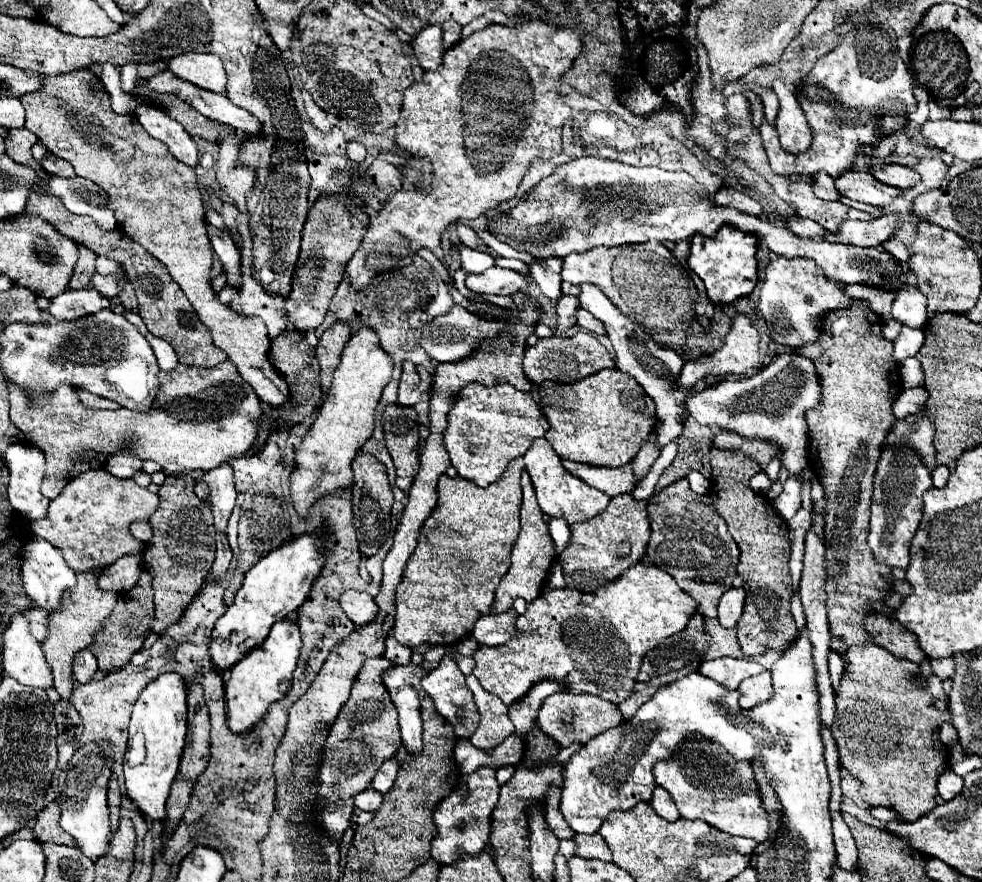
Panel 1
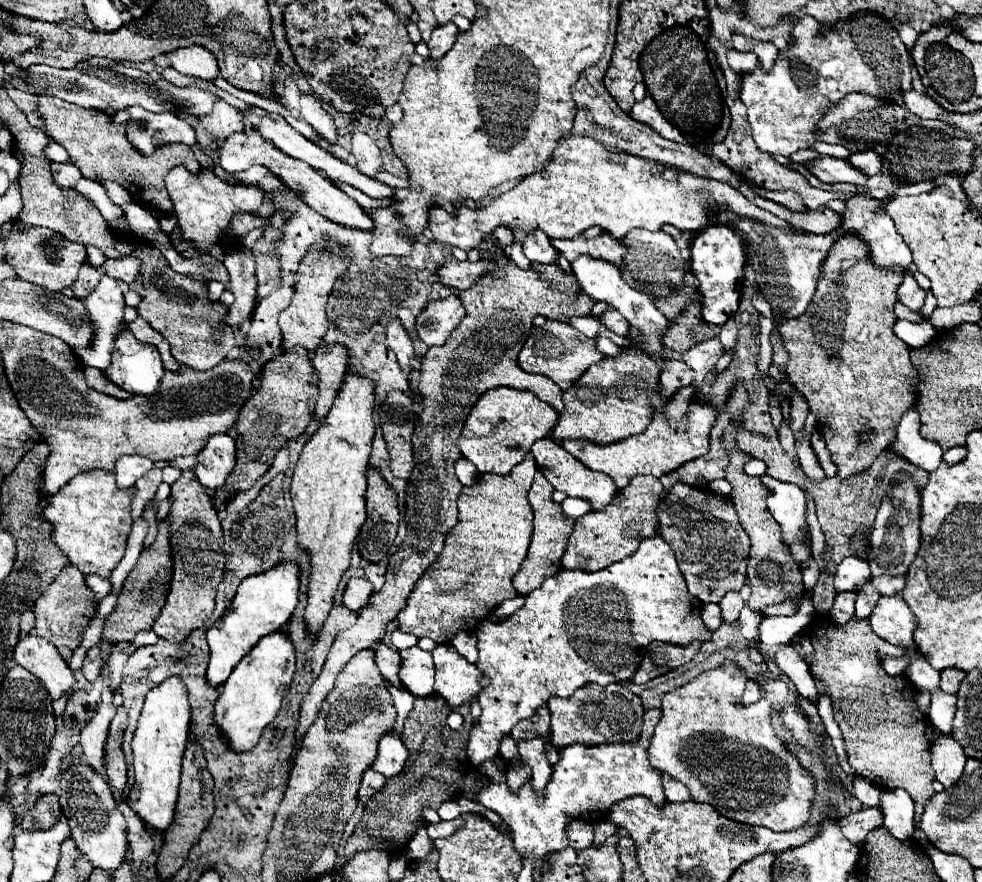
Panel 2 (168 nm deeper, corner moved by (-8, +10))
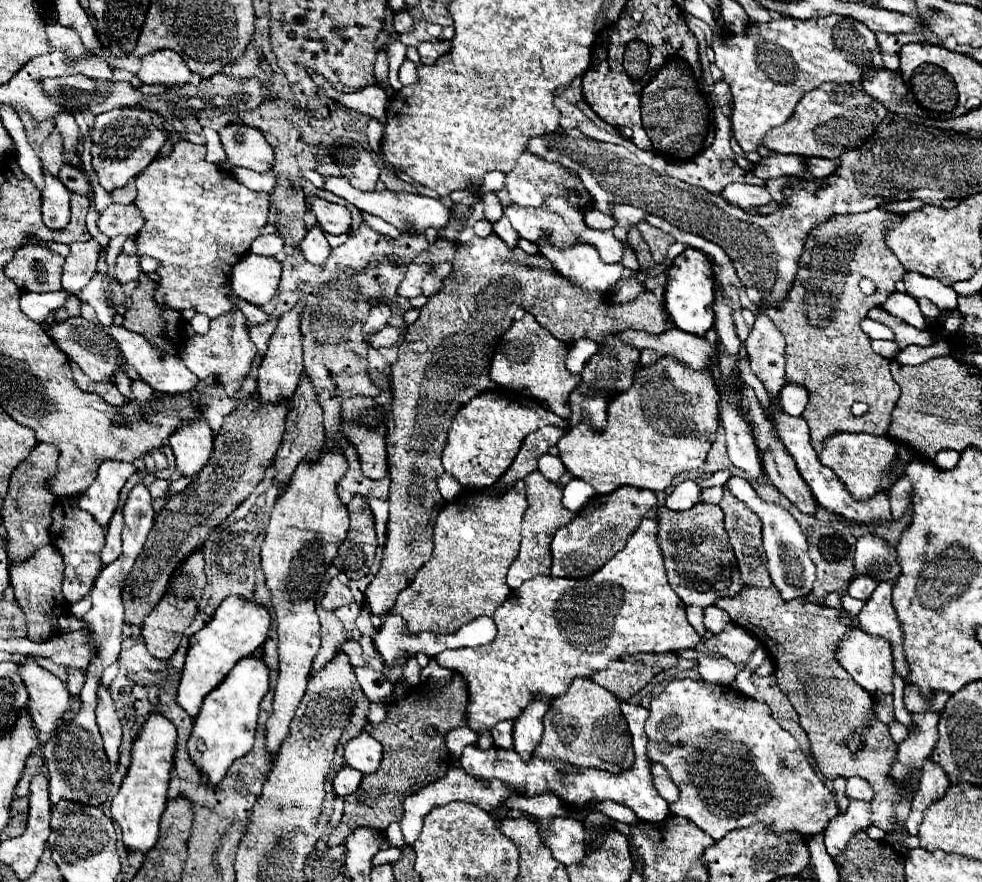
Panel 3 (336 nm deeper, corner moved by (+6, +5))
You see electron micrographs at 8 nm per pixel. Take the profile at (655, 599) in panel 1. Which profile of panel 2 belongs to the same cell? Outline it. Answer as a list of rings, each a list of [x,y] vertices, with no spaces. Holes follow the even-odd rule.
[[[659,535],[641,541],[633,555],[597,573],[561,569],[557,575],[547,577],[539,589],[527,595],[525,605],[507,621],[495,625],[485,619],[475,631],[479,649],[477,667],[491,683],[479,693],[483,713],[469,737],[467,755],[471,763],[479,767],[483,761],[493,759],[497,755],[501,735],[509,733],[517,721],[531,717],[551,695],[569,697],[585,683],[611,685],[631,681],[639,661],[643,659],[645,647],[651,641],[675,645],[689,645],[695,639],[707,641],[711,631],[701,621],[701,609],[703,603],[689,595],[673,551]]]

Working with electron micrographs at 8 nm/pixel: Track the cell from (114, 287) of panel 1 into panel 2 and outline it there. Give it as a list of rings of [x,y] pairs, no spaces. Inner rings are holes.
[[[121,257],[121,259],[107,259],[103,265],[103,273],[113,277],[115,281],[125,281],[133,283],[135,277],[139,275],[139,265],[141,261],[135,257]]]

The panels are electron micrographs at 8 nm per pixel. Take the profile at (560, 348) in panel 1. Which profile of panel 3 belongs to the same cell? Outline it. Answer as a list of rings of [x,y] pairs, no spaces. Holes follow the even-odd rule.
[[[527,312],[519,322],[513,322],[509,330],[503,334],[501,344],[491,360],[489,380],[505,390],[515,390],[543,400],[553,414],[569,418],[569,394],[577,388],[577,384],[581,384],[581,378],[565,368],[565,356],[567,344],[553,338],[533,318],[533,314]]]

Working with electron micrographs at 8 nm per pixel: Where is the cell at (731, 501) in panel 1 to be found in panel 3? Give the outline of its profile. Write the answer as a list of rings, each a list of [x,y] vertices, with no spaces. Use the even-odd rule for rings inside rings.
[[[725,490],[719,506],[725,512],[725,530],[729,534],[731,546],[735,550],[737,566],[741,570],[745,586],[769,588],[771,578],[769,578],[769,572],[767,572],[767,566],[765,566],[765,552],[763,552],[763,544],[761,544],[761,520],[759,520],[759,516],[753,510],[749,510],[749,506],[745,506],[741,500],[737,500],[733,494],[729,494],[729,490]]]

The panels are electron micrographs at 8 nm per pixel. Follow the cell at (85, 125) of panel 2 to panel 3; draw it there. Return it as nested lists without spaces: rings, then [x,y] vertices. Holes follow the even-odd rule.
[[[59,114],[55,120],[55,126],[59,128],[61,136],[63,136],[63,144],[65,144],[65,160],[73,166],[79,166],[79,156],[75,152],[77,146],[77,136],[79,136],[79,128],[77,122],[73,118],[73,114]]]

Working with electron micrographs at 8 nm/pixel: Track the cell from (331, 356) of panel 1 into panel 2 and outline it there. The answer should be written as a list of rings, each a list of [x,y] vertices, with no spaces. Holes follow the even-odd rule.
[[[321,345],[315,349],[315,355],[311,355],[313,367],[319,375],[319,399],[315,405],[315,417],[323,419],[333,399],[343,383],[343,373],[347,371],[347,349],[341,345]]]

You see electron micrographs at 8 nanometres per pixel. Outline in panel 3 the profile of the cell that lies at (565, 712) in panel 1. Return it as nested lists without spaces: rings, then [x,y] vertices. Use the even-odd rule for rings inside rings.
[[[575,678],[569,690],[553,698],[549,712],[543,718],[545,730],[533,758],[551,760],[557,768],[597,768],[605,772],[625,772],[633,766],[633,746],[627,722],[619,710],[617,698],[591,682],[591,678]]]

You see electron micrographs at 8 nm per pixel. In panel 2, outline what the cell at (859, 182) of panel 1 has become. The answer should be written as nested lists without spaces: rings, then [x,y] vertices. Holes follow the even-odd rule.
[[[823,157],[813,161],[811,173],[823,181],[823,183],[853,183],[857,187],[863,187],[867,183],[867,175],[853,167],[845,159],[835,159],[835,157]]]

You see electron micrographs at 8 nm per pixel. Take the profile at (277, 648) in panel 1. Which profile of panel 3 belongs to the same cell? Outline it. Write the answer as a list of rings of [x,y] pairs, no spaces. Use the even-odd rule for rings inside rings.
[[[243,658],[233,670],[227,674],[225,682],[221,682],[213,694],[203,700],[203,708],[193,722],[193,732],[187,740],[187,750],[191,762],[199,768],[199,772],[207,778],[207,784],[217,786],[233,760],[237,756],[245,756],[253,746],[253,736],[257,728],[259,702],[269,692],[269,668],[261,658]]]

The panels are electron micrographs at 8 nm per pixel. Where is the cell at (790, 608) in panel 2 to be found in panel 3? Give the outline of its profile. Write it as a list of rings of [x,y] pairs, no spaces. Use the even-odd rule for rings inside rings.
[[[771,586],[771,588],[743,588],[739,596],[721,598],[715,602],[715,606],[725,610],[733,624],[739,624],[745,630],[749,630],[769,652],[769,656],[775,664],[775,676],[777,676],[779,688],[787,698],[793,698],[793,708],[799,716],[801,728],[807,732],[807,738],[811,742],[811,754],[813,754],[821,774],[827,780],[835,780],[837,776],[841,776],[841,778],[851,778],[851,776],[865,778],[875,792],[873,800],[871,800],[871,810],[873,810],[873,822],[871,824],[881,828],[883,832],[893,830],[891,818],[905,824],[905,820],[911,812],[911,802],[909,802],[909,798],[903,798],[901,794],[897,794],[897,784],[889,776],[889,766],[891,766],[893,756],[897,752],[897,744],[889,736],[889,726],[875,718],[873,696],[869,692],[865,692],[861,686],[857,686],[849,678],[849,674],[839,666],[839,662],[835,660],[837,642],[849,630],[849,624],[837,616],[837,610],[815,606],[811,602],[805,602],[803,598],[785,602],[779,596],[779,592],[775,590],[775,586]],[[853,732],[859,732],[865,740],[865,748],[859,752],[851,752],[845,746],[845,738]]]

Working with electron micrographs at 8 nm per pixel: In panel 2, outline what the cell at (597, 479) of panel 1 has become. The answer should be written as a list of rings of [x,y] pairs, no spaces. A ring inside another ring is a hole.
[[[693,387],[681,389],[665,407],[661,405],[661,399],[655,397],[653,421],[641,435],[627,437],[611,445],[593,445],[589,441],[573,441],[573,439],[563,441],[561,445],[565,447],[565,451],[569,451],[575,459],[585,463],[587,467],[607,473],[619,489],[623,489],[637,475],[661,477],[669,471],[675,471],[683,463],[705,455],[709,449],[709,431],[715,421],[715,409],[703,401],[693,401],[691,399],[693,393],[695,393]]]

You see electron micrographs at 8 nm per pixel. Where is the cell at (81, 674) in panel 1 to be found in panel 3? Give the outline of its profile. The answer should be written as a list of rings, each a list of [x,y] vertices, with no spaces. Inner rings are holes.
[[[69,668],[69,670],[67,670],[67,688],[69,688],[71,696],[79,696],[83,684],[85,684],[85,674],[83,674],[81,670]]]

